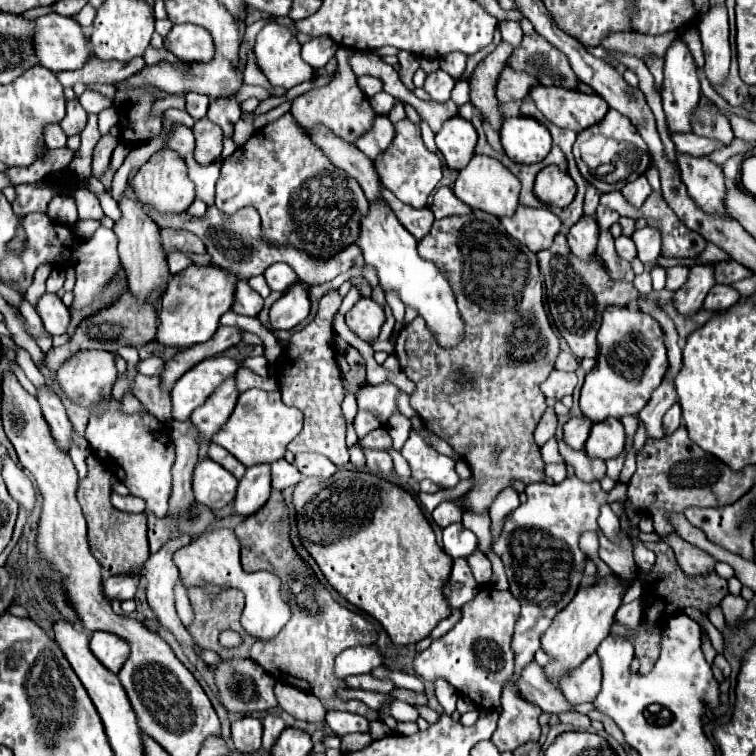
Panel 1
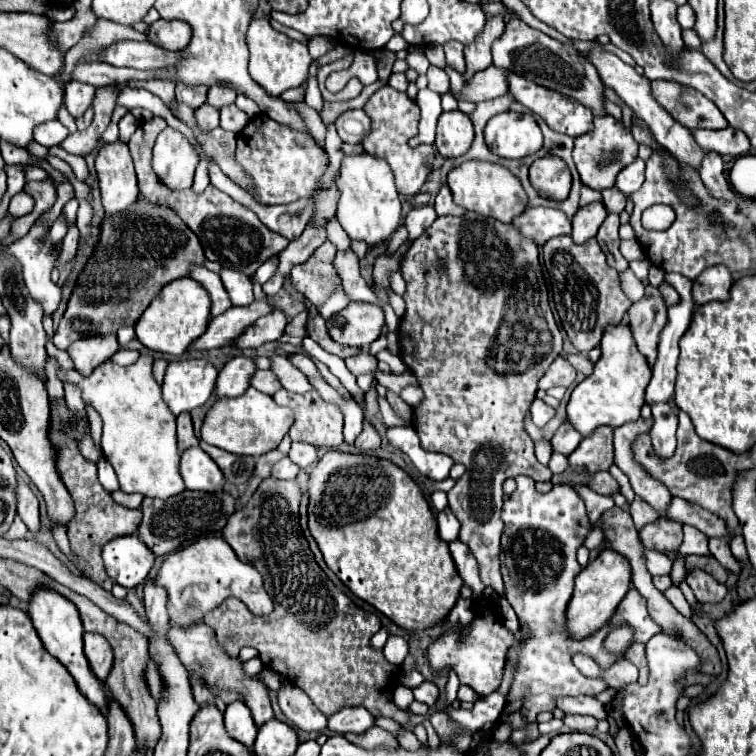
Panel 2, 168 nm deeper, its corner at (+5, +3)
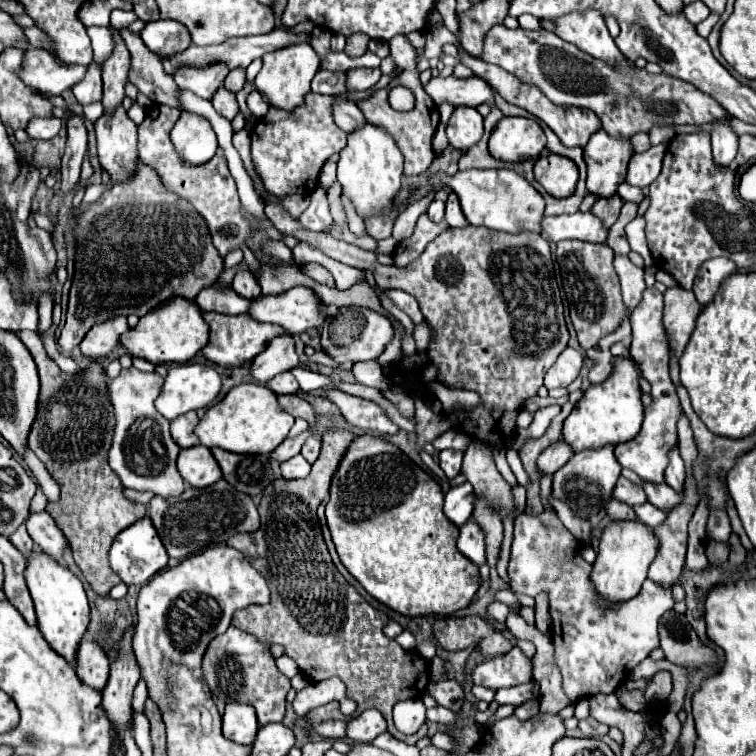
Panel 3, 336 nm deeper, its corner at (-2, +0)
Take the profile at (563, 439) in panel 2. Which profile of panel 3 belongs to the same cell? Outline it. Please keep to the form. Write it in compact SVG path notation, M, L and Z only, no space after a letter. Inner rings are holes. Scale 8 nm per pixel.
M558 440L558 442L554 442L552 446L548 446L548 448L538 456L536 464L538 464L540 474L554 474L554 472L560 470L572 456L574 456L572 448L570 448L566 442Z

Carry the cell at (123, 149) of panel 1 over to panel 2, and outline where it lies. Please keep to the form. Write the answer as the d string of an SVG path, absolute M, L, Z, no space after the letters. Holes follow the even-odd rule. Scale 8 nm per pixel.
M127 113L127 115L119 121L119 137L121 141L129 143L131 135L135 133L135 129L137 129L137 121L135 121L135 117L133 117L131 113Z

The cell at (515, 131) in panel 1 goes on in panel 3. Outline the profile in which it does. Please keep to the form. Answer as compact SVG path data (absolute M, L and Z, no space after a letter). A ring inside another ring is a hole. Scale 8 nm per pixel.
M502 118L488 140L488 150L504 162L538 158L546 146L546 136L532 118Z

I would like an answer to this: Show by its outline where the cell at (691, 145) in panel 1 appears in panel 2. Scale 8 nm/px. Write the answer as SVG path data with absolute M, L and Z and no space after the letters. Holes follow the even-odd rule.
M733 127L721 129L721 131L709 131L709 129L695 129L693 137L697 145L703 151L715 151L719 155L731 155L741 157L751 149L749 137Z

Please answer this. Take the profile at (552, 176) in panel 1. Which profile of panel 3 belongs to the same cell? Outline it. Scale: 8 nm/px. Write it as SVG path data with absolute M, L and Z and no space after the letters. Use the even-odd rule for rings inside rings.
M544 152L534 162L534 178L554 198L566 198L574 194L578 182L578 168L570 158Z

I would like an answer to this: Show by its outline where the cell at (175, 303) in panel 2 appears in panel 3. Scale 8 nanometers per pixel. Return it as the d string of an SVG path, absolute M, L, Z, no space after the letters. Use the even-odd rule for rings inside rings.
M172 298L160 304L158 308L150 310L146 316L140 318L136 328L130 328L126 334L122 334L120 346L124 346L128 356L144 358L148 362L156 364L184 364L194 358L198 350L202 350L208 342L208 326L204 324L202 310L192 302L184 298Z

